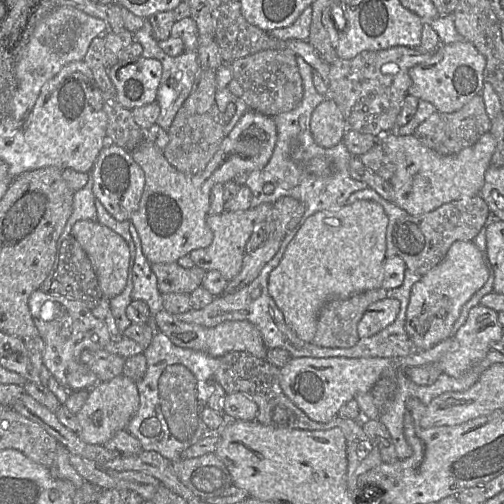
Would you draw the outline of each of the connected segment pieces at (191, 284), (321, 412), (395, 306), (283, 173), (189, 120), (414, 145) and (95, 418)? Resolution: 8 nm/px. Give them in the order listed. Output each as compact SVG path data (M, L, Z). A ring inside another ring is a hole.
M177 262L151 264L157 277L157 286L162 295L187 293L201 286L206 271L197 266L183 268Z
M450 336L429 350L399 359L293 357L280 369L281 388L286 396L311 420L327 423L338 416L344 404L355 399L360 393L370 392L380 378L386 374L395 373L399 368L406 369L437 363L444 354L456 349L457 341L454 336Z
M386 298L371 304L358 323L358 336L373 336L392 324L400 311L400 301Z
M296 55L299 72L303 82L304 94L301 102L291 111L273 116L277 128L277 140L269 162L259 170L249 172L245 177L245 185L252 192L250 208L262 203L274 204L280 198L290 196L302 202L305 212L297 223L299 229L304 221L321 210L341 208L346 205L347 199L354 192L368 188L363 181L355 180L349 172L349 162L352 157L343 141L331 148L318 145L311 133L310 121L314 109L323 102L327 96L320 94L313 83L313 68L299 55ZM315 157L330 159L334 171L330 176L319 177L304 170L304 163ZM270 183L274 186L271 193L266 194L264 185Z
M199 70L189 96L177 111L168 130L169 143L162 153L170 165L185 174L195 175L204 170L226 136L224 114L215 100L215 75L214 70Z
M392 131L376 137L395 165L394 175L388 181L393 190L393 203L412 216L479 195L496 148L496 140L489 131L475 144L453 155L435 152L423 145L414 135L402 136Z
M120 375L109 381L99 382L89 390L82 408L75 414L79 423L78 436L86 443L104 446L115 433L126 429L139 408L138 383Z

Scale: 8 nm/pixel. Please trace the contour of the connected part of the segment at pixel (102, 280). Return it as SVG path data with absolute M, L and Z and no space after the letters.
M89 220L76 222L71 229L71 236L79 242L87 254L104 297L110 299L119 295L126 287L130 263L130 249L125 239L97 221Z

